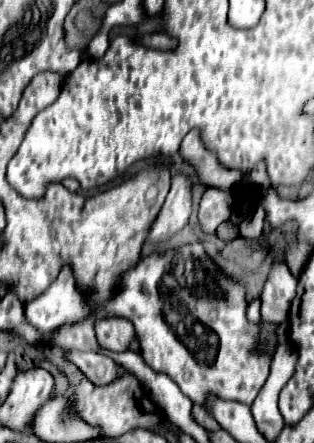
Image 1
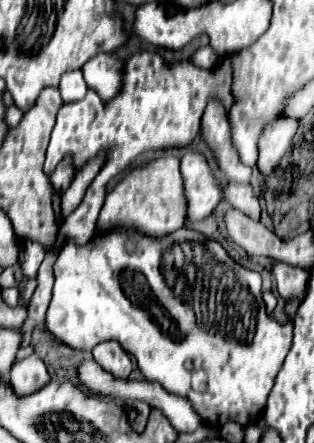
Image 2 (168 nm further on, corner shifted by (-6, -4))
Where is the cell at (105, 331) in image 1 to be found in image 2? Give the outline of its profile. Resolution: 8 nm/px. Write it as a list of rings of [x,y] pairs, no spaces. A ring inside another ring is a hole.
[[[102,342],[92,350],[92,356],[96,358],[96,362],[100,366],[104,366],[104,370],[112,372],[118,378],[128,378],[132,372],[132,362],[128,352],[124,352],[124,348],[120,348],[120,344],[114,342]]]

